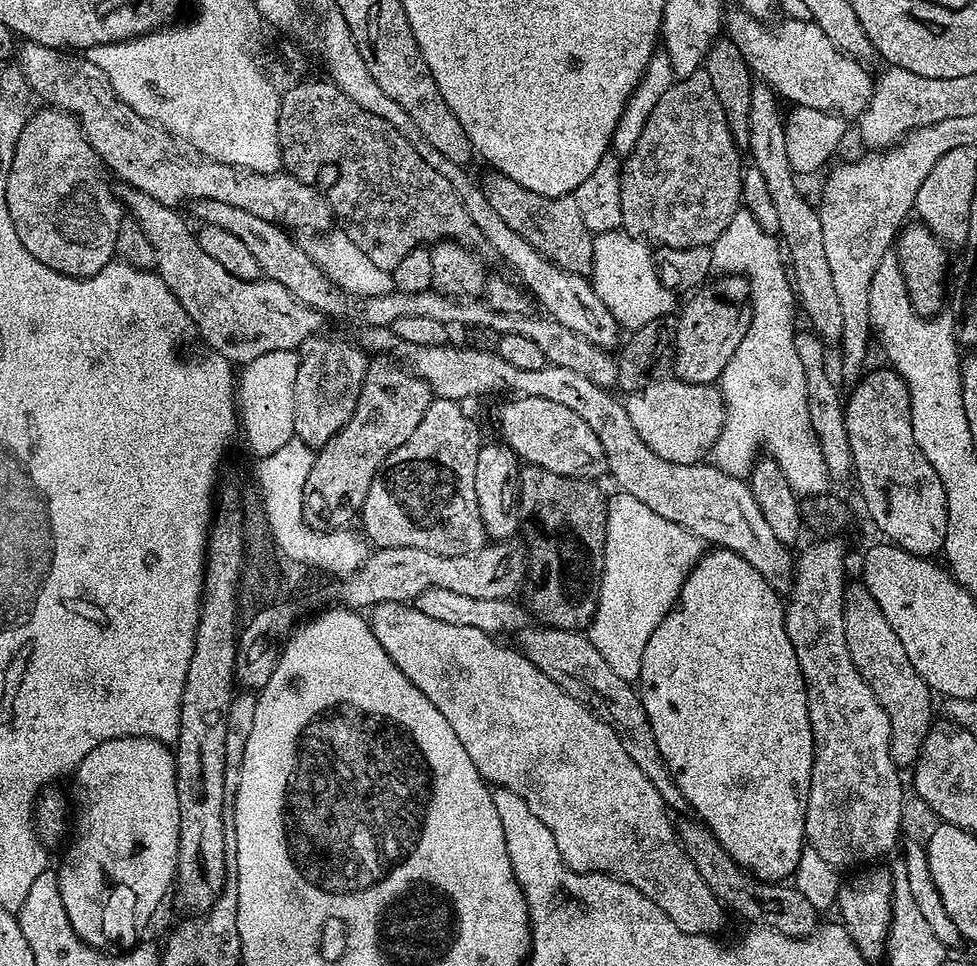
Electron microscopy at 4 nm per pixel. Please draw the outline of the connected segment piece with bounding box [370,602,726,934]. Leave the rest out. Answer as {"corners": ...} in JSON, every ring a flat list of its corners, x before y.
{"corners":[[382,602,373,607,370,612,372,614,370,623,374,638,378,638,378,642,382,642,382,650,386,650,386,654,390,654,394,666,398,666,398,670,402,670,402,674,406,674,408,681,414,686,418,686,418,690,422,690,422,694,426,694,426,698,430,698,430,702,434,702,434,706,438,706,438,714,442,714,446,718,446,722,450,722,454,734,458,734,458,742,462,742,466,754,470,754,470,762,474,762,481,778,489,785,499,786,518,794,518,798,522,798,522,802,526,802,526,806,530,806,530,810,534,810,534,818,538,818,538,822,542,822,542,826,546,826,546,830,550,830,550,834,554,834,554,846,558,846,560,860,570,870,603,872,605,876,612,876,616,880,626,882,630,886,634,886,634,890,638,890,638,894,646,894,646,898,650,898,650,902,654,902,654,906,658,906,658,910,665,912,670,918,670,922,674,922,674,926,678,926,682,931,716,934,720,928,720,919,726,916,725,909,722,907,720,899,710,890,710,886,706,886,706,882,702,882,702,874,698,874,698,870,694,870,694,862,684,853,684,847,676,838,673,821,668,821,668,816,670,817,668,805,664,803,658,790,654,790,654,782,650,782,650,778,646,778,646,774,642,774,642,770,638,770,638,766,631,760,630,754,626,754,619,734,605,720,598,718,586,706,582,706,582,702,570,698,570,694,566,694,557,684,550,682,550,678,546,678,546,674,542,674,542,670,538,670,538,666,534,666,534,662,527,660,523,652,515,647,512,647,513,649,503,648,496,641,499,639,493,638,482,630,474,630,474,626,450,626,447,622,438,622,438,618,434,618,431,611,424,609,423,612,420,608,412,607,416,606,408,602,403,604]]}

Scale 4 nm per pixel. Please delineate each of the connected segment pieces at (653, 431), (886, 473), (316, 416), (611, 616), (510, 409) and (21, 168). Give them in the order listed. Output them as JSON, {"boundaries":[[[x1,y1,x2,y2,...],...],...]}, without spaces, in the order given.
{"boundaries":[[[675,378,654,380,642,390,627,393,626,407,634,430,638,430,638,438,642,438,642,442,646,442,646,446,650,446,658,458,666,458,666,462,701,463,716,445,724,425,724,399,720,397,719,387,710,384,688,384,685,380]],[[883,367,877,372,865,371,864,377,857,384,851,385,849,392,852,393,848,401,845,399,842,404,854,481,860,487,860,496,864,499,864,508,869,518,884,535,881,537,910,554,932,558,943,549,946,542,946,490,942,486,942,478,938,478,934,466,930,466,926,454,922,454,918,442,914,442,908,383,891,367]],[[317,334,311,336,298,349,296,365,297,378,294,382,294,420,295,439,301,440,308,448,319,450,338,434,340,428,350,422,350,414,354,414,354,406,358,402,358,394,362,390,364,371,368,368,369,357,359,343,351,344,348,340,339,340,336,336]],[[617,491,616,496,607,497,608,513,606,514,606,542,604,543,604,565,600,571,600,589,596,613,592,623,586,629,588,640,602,654,602,659,618,674,618,678,629,682,640,679,642,670,642,654,646,650,646,642,650,642,650,634,658,630,658,626,676,601,686,578,692,573,692,567,700,561,706,551,703,540,699,540,690,530,670,522,670,518,662,518,662,514,654,514,646,502,638,502,634,494]],[[520,396,512,398,509,404,500,408,500,436,503,441,524,464,542,466,542,470,554,470,554,474,563,476,579,476,581,478,600,478,596,476,605,475,608,463,604,457,602,444,598,442,598,436,582,422,574,410,562,406,558,402,550,402,550,398,534,398,533,396]],[[51,106,41,107,41,112,36,112,27,117,24,122,24,129,16,143,14,150,14,158,10,162,10,174,6,178,6,210,8,211,8,220,14,222,14,230,17,238,22,242,22,246,26,246,26,250,30,250,30,254,34,254,34,258,38,258,38,262,42,262,46,266,50,266,50,270,54,270,58,274,66,274,81,280,87,276,98,274,98,270,102,270,106,265,113,263,114,257,117,255,118,249,118,226,122,219,122,205,118,199,117,193,112,192,110,185,104,181,106,172,101,167,100,159,96,157,96,152,90,146,90,142,86,142,86,138,80,129,80,123,68,112,64,112,60,108]]]}

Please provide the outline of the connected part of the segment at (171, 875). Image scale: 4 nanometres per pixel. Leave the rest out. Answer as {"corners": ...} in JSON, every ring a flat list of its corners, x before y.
{"corners":[[110,738,110,742,94,746,94,750,82,758,74,779,74,804,80,809,74,812,74,827,67,841,64,861,55,869,62,906,66,906,66,918,70,918,70,926,82,942,101,950,128,950,137,943,136,935,144,924,151,922,176,879,180,829,176,758,169,745,154,738]]}

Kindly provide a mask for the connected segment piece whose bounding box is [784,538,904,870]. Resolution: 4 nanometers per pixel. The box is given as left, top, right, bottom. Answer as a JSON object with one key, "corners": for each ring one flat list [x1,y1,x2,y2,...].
{"corners":[[820,538,805,550,794,564,792,590,787,593,784,609,784,629,794,646,800,673,804,679,804,693,808,699,810,726,814,738,810,794,806,802,804,835,807,843,827,864,844,870,847,864,864,866,876,862,896,844,900,823,904,820,904,788,900,785,901,769,890,758,890,718,874,698,874,690,866,686,862,674,846,650,844,625,844,544,840,538]]}

